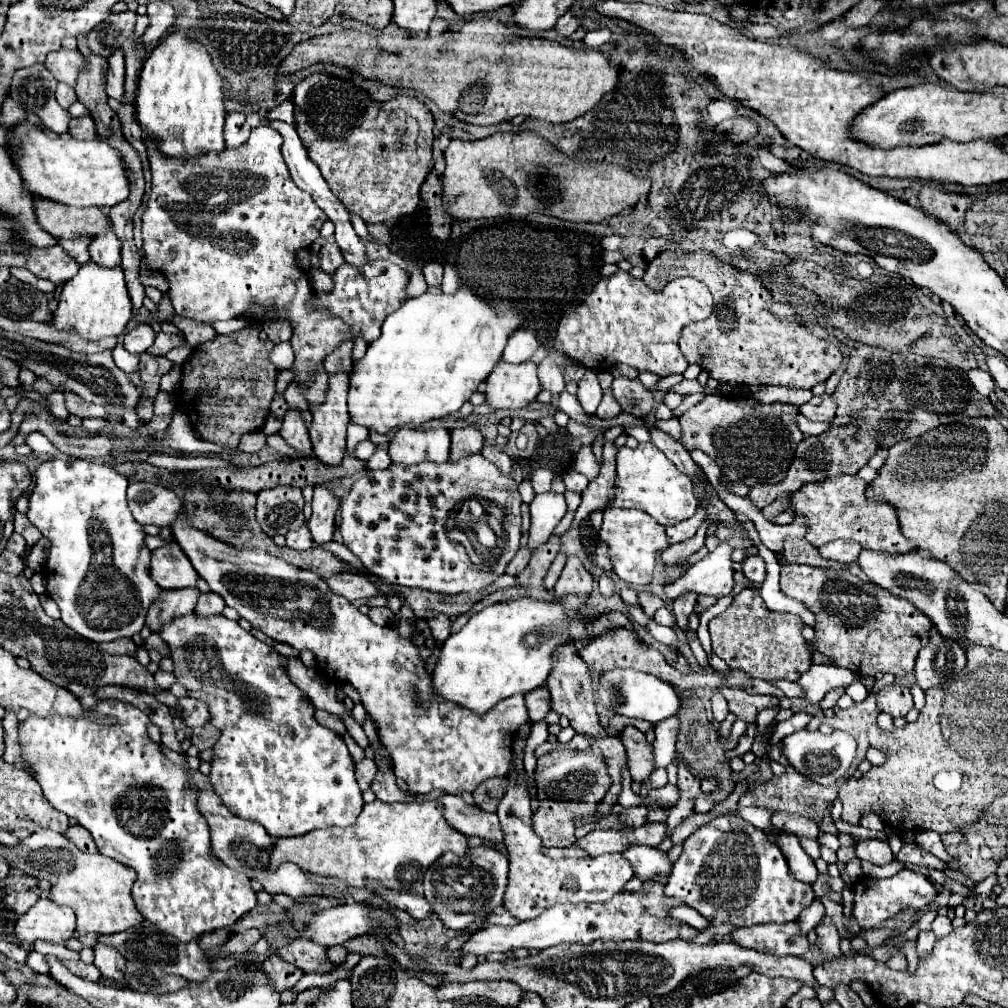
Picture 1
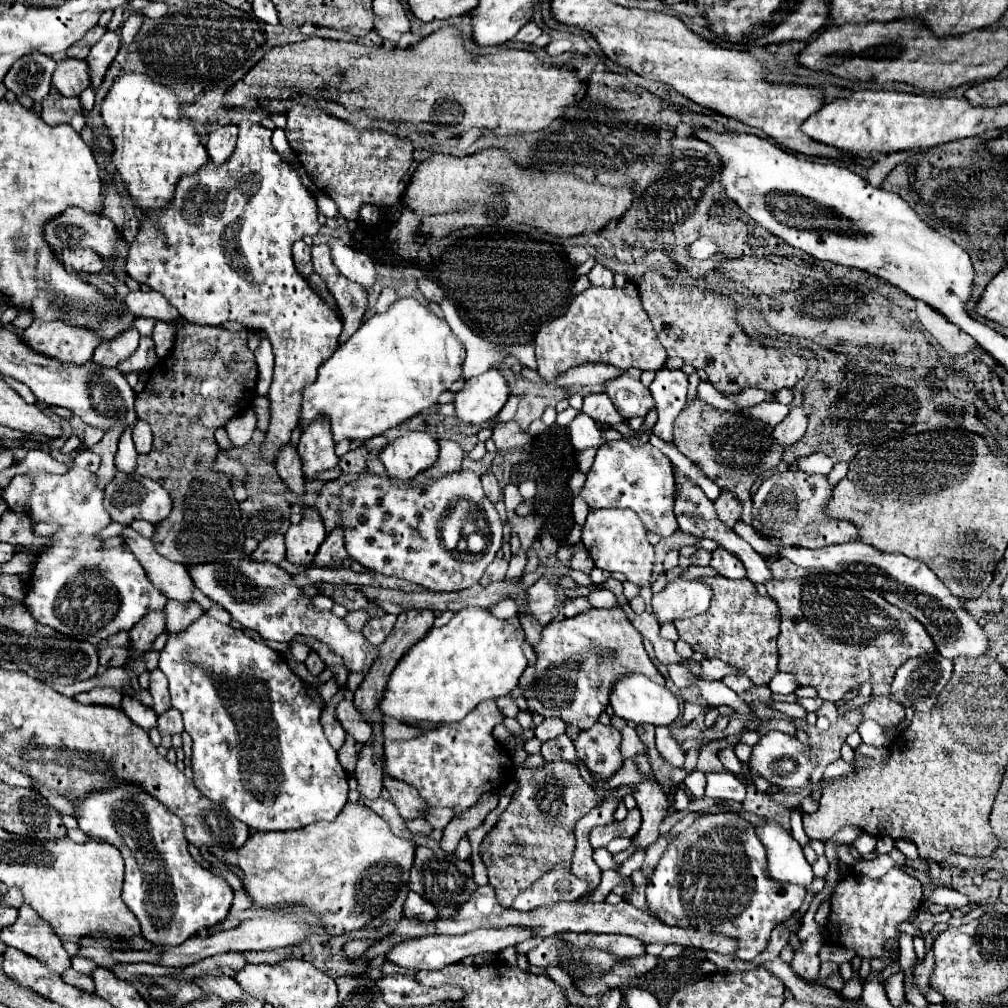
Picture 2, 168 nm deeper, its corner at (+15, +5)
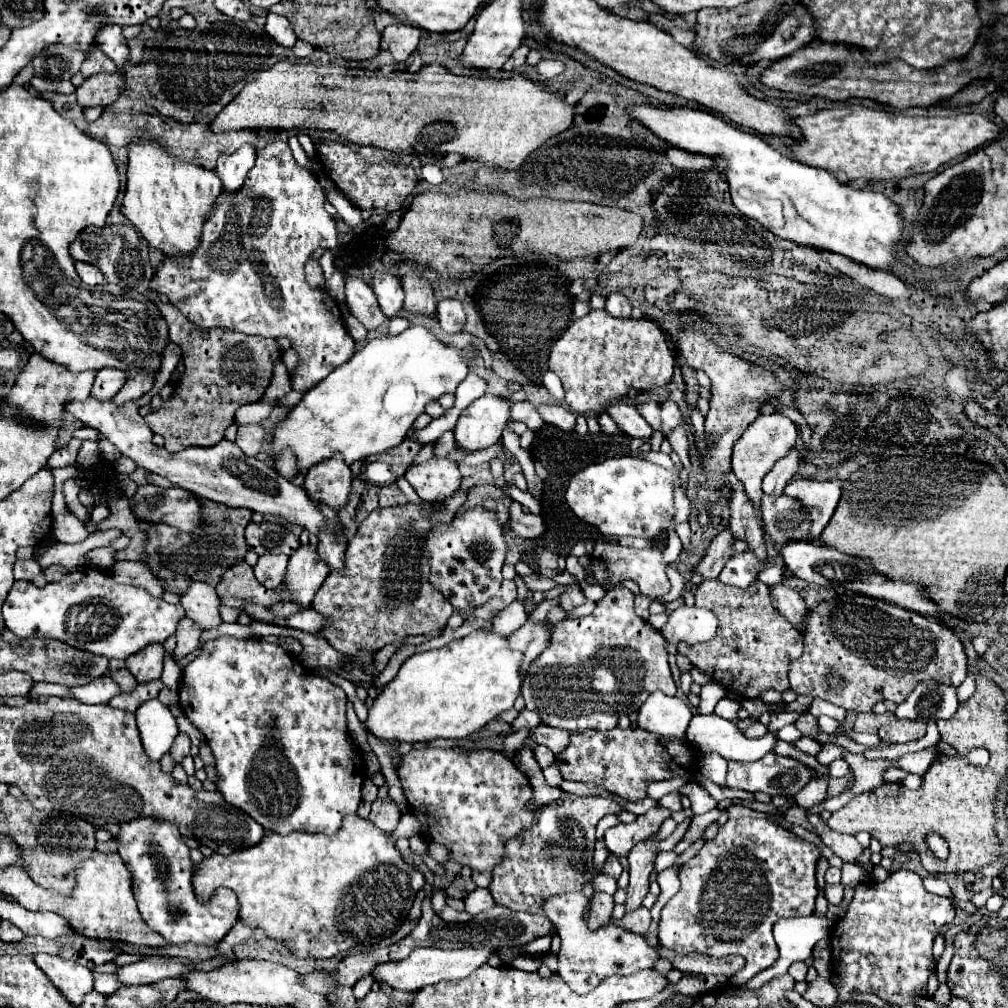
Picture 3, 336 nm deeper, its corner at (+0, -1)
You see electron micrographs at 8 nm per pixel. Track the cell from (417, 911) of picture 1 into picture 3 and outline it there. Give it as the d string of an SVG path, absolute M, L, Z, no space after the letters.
M449 905L443 907L443 911L439 911L437 915L439 915L443 921L447 921L447 923L463 923L463 921L469 921L469 919L471 919L469 913L465 913L465 911L455 911L455 909L451 909Z

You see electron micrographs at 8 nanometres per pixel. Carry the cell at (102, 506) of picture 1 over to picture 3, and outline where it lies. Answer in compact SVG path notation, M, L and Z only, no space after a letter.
M95 567L73 569L63 581L47 583L45 587L17 581L3 605L5 627L15 635L59 639L109 659L127 659L153 641L163 643L175 633L175 625L183 615L181 605L165 603L141 587L119 585L111 573L97 571Z

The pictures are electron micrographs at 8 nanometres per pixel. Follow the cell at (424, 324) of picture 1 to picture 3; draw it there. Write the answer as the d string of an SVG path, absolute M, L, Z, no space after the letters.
M415 323L399 335L383 335L369 341L361 351L357 351L347 363L337 367L329 377L317 383L311 391L303 395L299 405L277 425L271 455L279 453L283 447L295 451L299 471L307 471L311 465L331 457L339 451L347 465L357 459L365 459L375 453L385 453L387 449L399 445L415 419L425 413L427 403L437 401L445 393L455 393L457 385L469 375L469 363L463 351L455 345L441 343L425 325Z

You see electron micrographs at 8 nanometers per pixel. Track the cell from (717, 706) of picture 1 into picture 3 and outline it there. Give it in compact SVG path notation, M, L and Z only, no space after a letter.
M715 713L695 715L685 737L701 753L719 753L727 761L757 761L765 753L773 751L777 741L771 733L759 739L747 739L733 721L727 721Z

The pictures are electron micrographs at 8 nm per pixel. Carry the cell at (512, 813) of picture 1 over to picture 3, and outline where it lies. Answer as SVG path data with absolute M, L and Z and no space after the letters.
M581 891L561 893L555 895L553 901L543 903L543 913L553 921L553 925L557 927L557 935L561 937L561 949L557 953L559 975L579 995L589 993L595 985L599 985L599 981L603 981L603 977L631 975L643 969L651 969L659 959L657 951L645 941L643 935L635 935L633 932L610 925L591 931L583 921L587 903L589 901Z

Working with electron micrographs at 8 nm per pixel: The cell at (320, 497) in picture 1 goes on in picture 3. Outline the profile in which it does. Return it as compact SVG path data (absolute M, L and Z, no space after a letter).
M301 545L289 559L287 567L287 589L293 591L293 601L301 605L309 605L311 597L323 585L329 573L327 563L319 557L315 545Z

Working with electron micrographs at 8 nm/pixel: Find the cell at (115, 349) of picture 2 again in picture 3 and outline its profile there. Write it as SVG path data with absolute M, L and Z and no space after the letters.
M105 367L97 373L91 393L93 393L93 397L97 397L101 401L109 401L119 393L119 389L125 385L125 381L127 381L127 373L123 369Z

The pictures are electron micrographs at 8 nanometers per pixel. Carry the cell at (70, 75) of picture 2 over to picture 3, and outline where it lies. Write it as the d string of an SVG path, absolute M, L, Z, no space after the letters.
M97 73L77 87L77 101L81 107L107 107L119 97L119 89L123 89L121 73Z

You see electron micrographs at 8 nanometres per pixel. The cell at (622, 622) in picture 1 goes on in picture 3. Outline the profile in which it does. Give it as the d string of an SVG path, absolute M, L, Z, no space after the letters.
M569 585L567 591L561 595L561 607L567 611L573 611L575 607L585 603L585 595L581 593L579 585Z

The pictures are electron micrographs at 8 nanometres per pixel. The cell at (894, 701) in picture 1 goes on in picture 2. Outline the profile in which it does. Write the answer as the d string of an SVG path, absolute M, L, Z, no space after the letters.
M872 697L870 703L860 707L862 719L872 719L882 727L896 727L904 721L904 707L894 703L890 697Z

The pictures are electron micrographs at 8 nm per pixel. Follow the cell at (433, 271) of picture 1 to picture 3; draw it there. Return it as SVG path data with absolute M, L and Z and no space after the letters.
M443 299L437 303L437 317L441 321L441 327L447 333L457 333L463 329L465 323L465 311L461 301L457 299Z

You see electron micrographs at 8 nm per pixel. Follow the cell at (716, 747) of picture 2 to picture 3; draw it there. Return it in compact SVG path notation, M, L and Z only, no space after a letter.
M810 713L801 716L795 722L795 726L803 733L803 736L813 738L819 732L817 719Z

